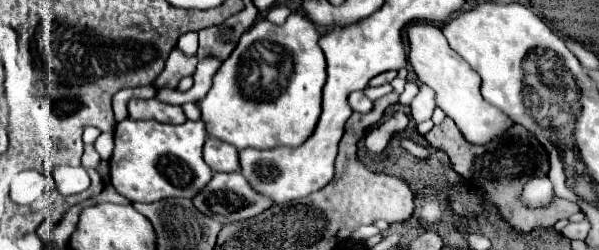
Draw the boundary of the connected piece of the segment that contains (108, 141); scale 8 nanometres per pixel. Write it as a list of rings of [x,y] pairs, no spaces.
[[[101,133],[95,141],[95,149],[101,159],[109,159],[113,155],[113,133]]]

